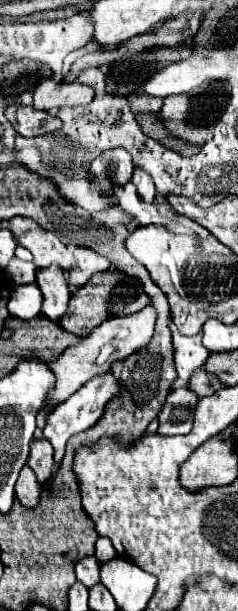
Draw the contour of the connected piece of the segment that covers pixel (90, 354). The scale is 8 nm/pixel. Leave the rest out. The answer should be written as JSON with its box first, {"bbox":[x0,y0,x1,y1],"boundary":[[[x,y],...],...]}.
{"bbox":[42,306,156,412],"boundary":[[[146,306],[144,310],[140,310],[136,314],[130,314],[124,318],[110,318],[108,322],[104,322],[96,330],[92,330],[90,336],[82,338],[78,344],[64,350],[58,356],[58,360],[48,364],[56,376],[56,386],[48,392],[42,410],[50,412],[54,406],[68,400],[72,392],[76,392],[84,382],[88,382],[88,378],[94,378],[96,374],[108,372],[114,360],[126,358],[132,352],[146,346],[146,342],[150,342],[150,338],[154,334],[154,322],[156,322],[156,310],[152,310],[152,306]]]}

